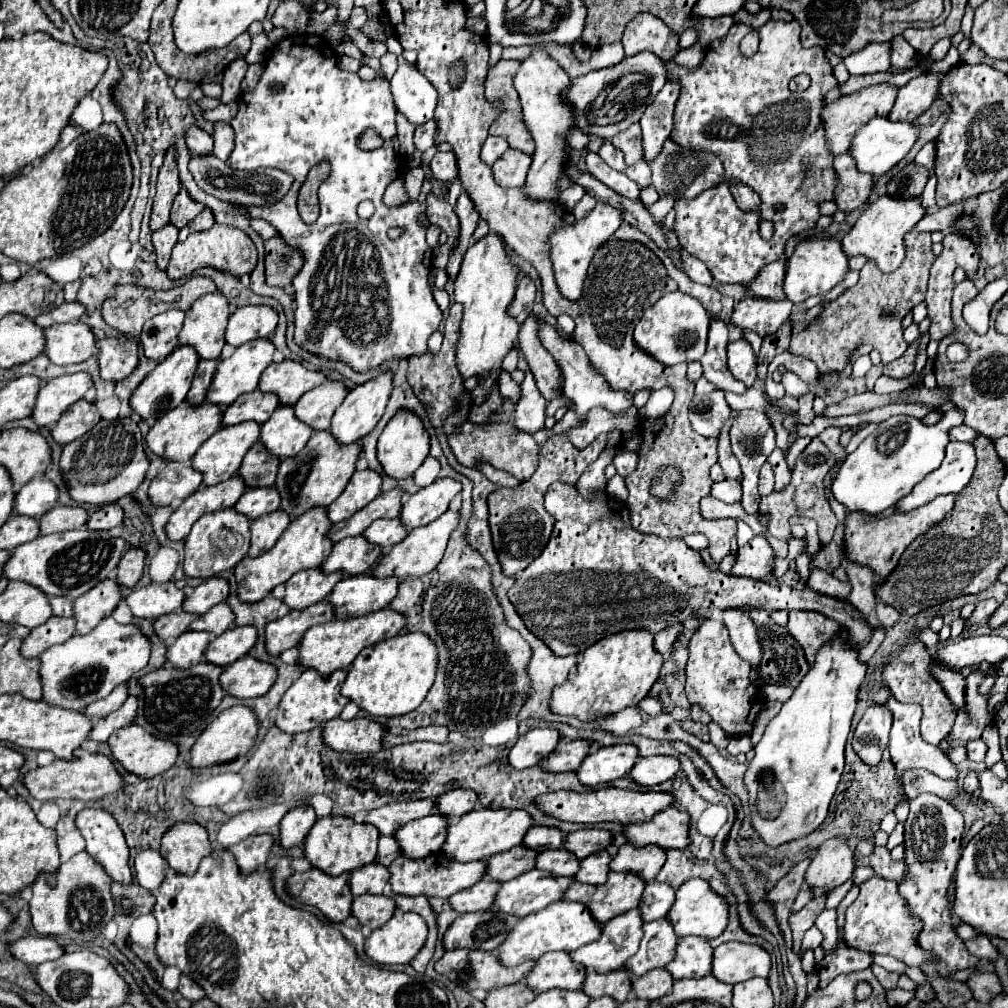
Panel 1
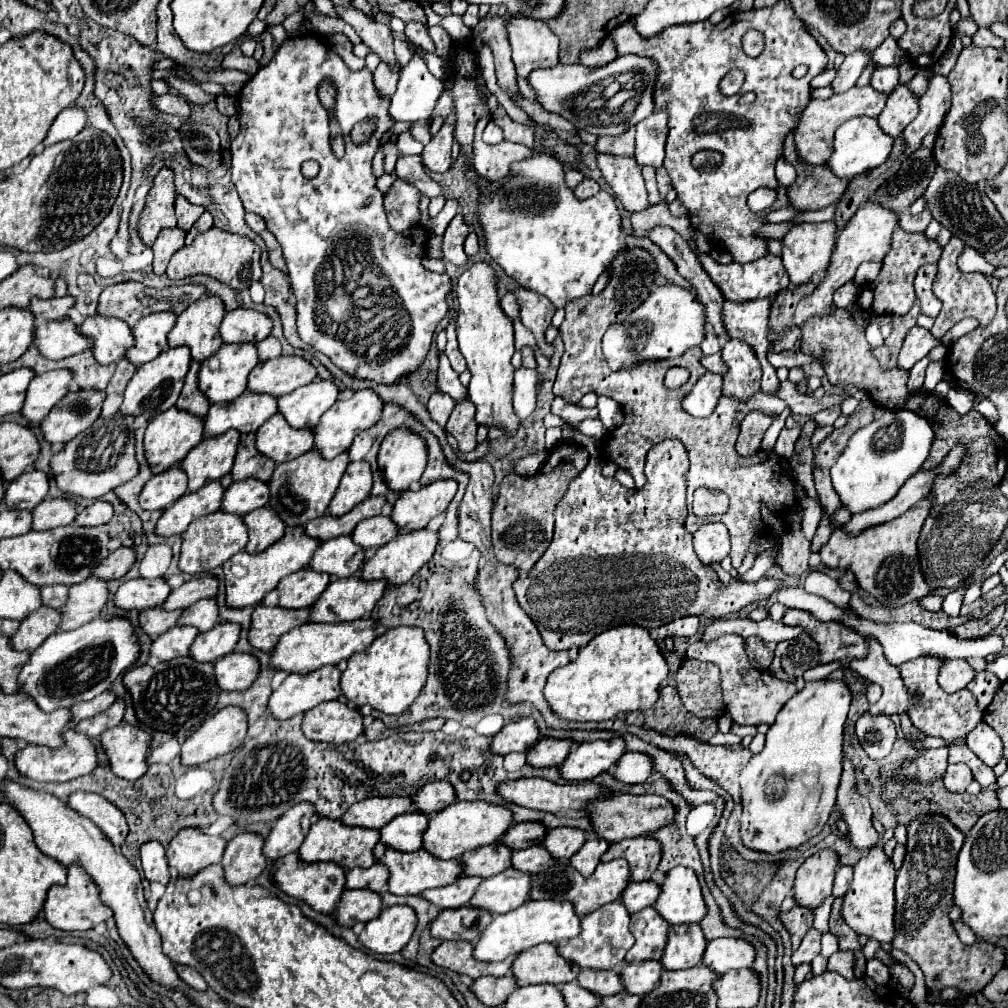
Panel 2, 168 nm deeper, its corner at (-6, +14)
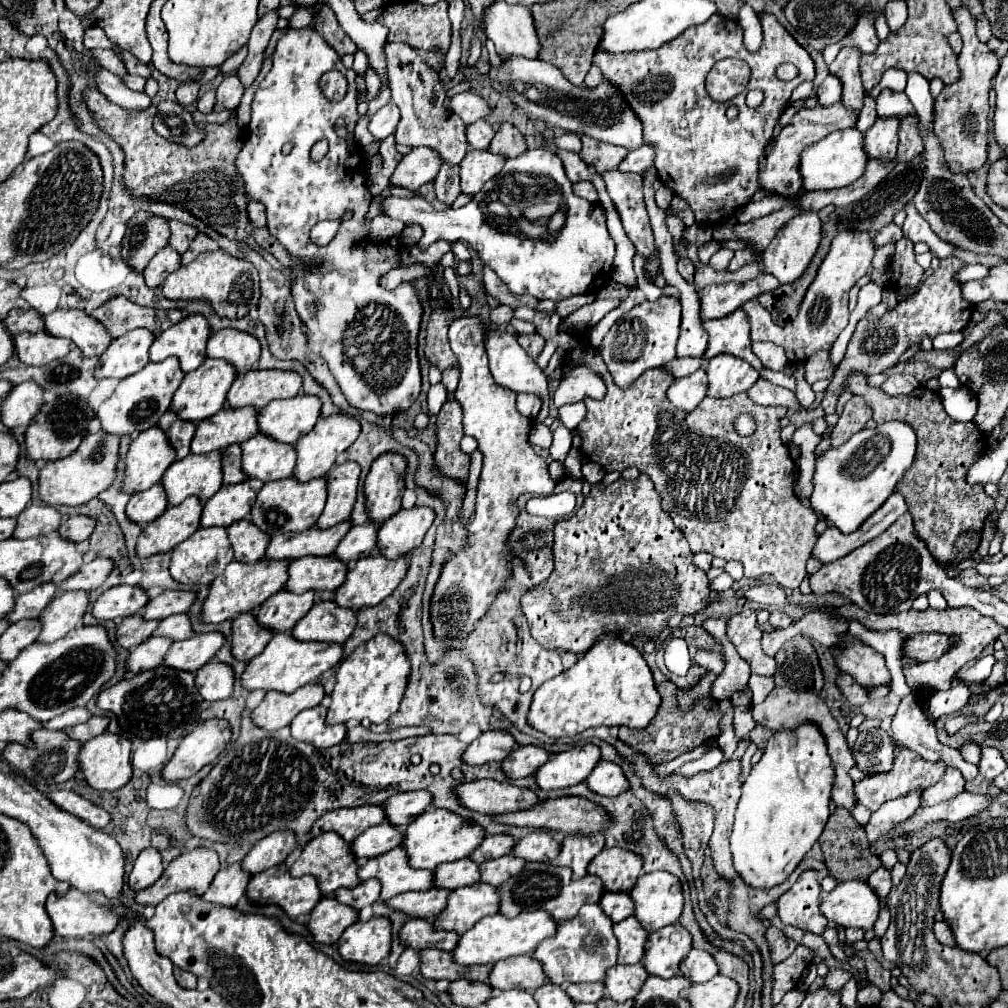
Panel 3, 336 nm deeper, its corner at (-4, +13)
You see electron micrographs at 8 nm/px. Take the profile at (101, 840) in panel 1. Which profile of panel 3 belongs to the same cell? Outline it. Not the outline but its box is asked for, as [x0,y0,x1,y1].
[48,791,112,829]

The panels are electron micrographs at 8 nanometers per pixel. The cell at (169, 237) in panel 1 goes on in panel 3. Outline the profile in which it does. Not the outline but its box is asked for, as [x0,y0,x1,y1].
[144,245,180,287]

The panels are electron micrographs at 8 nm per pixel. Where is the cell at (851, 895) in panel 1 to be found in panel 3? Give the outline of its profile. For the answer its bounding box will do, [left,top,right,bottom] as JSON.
[824,967,852,991]

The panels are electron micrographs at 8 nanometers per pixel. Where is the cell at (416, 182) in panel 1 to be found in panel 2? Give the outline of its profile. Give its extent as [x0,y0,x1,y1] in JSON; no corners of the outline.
[386,178,420,232]

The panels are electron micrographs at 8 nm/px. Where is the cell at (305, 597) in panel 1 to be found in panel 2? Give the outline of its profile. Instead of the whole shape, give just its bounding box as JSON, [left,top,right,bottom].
[276,568,330,610]

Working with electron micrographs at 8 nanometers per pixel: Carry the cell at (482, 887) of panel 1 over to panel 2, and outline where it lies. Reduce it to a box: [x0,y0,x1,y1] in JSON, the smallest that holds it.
[422,876,480,910]

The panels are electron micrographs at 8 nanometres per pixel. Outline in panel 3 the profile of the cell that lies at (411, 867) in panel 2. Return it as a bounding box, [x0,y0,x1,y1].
[358,847,434,901]

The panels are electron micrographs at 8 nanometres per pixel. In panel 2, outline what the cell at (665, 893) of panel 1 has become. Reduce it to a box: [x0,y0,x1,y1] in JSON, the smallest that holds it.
[622,882,658,914]

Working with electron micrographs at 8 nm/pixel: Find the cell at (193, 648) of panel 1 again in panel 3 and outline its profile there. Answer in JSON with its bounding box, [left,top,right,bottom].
[128,637,174,673]

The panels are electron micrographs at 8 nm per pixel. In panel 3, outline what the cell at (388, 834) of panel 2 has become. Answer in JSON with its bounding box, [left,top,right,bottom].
[352,821,402,859]

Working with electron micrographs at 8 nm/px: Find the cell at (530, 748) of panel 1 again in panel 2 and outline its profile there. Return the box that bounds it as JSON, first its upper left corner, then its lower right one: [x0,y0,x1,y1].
[490,718,540,756]

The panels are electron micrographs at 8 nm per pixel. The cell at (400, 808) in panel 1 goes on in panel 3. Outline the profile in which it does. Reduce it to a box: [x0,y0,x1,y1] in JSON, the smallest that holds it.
[310,805,386,841]

